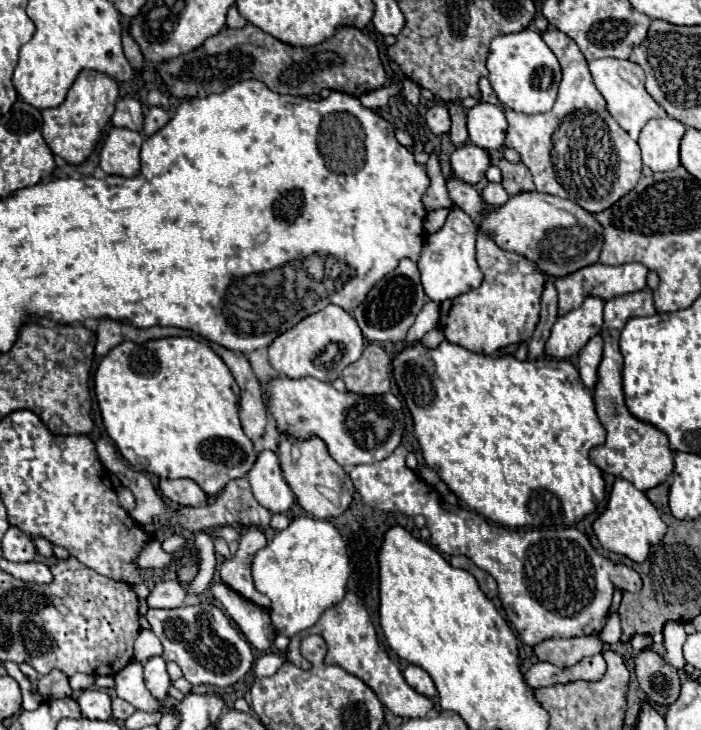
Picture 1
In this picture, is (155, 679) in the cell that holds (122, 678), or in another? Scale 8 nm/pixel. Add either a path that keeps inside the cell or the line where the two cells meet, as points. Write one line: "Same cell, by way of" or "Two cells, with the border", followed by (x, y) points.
Two cells, with the border (143, 666), (143, 677), (144, 682), (146, 682), (146, 688), (148, 688), (150, 694), (163, 707)

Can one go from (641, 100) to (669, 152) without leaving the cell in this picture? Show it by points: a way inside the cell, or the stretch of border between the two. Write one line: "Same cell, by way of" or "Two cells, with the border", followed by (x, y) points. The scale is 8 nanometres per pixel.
Two cells, with the border (638, 141), (642, 128), (644, 128), (644, 126), (650, 120), (667, 118), (667, 116)

